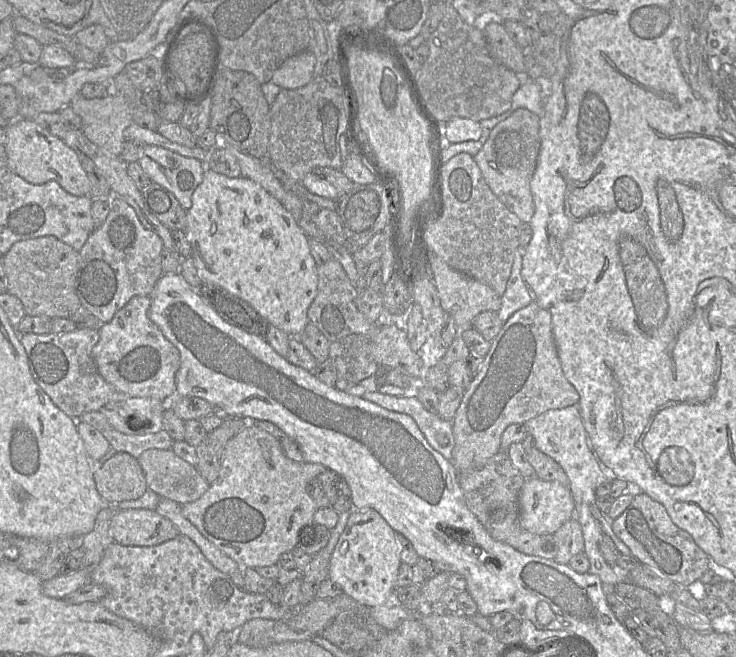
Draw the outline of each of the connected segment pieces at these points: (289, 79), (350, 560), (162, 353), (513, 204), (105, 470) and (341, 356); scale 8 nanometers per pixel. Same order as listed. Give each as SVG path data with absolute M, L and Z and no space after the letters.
M306 49L286 59L275 70L269 82L281 89L301 88L312 80L315 63L314 54Z
M373 509L353 510L330 557L328 579L363 606L382 606L396 600L401 563L397 533L384 518Z
M149 296L132 297L111 321L101 325L92 356L98 372L116 392L162 401L165 410L169 400L176 395L180 352L150 320L150 304Z
M525 108L517 109L492 129L480 151L473 156L491 191L522 223L529 223L534 214L530 183L540 149L539 125L539 116Z
M118 452L93 473L96 489L107 505L136 500L148 489L138 459L126 452Z
M349 334L330 344L329 358L333 362L337 378L335 387L345 391L362 380L375 375L378 364L371 353L368 336Z

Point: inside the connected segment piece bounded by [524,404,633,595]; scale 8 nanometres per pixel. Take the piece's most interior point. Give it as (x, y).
(559, 433)

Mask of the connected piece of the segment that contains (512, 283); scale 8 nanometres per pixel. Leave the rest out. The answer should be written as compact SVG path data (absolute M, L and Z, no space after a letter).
M519 246L516 250L511 275L506 290L501 296L502 305L498 317L504 324L516 311L528 306L534 301L534 292L528 287L521 275L525 248Z

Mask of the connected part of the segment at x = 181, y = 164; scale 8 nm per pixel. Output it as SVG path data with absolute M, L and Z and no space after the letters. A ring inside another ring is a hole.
M144 145L138 162L152 182L172 192L185 211L192 205L192 194L203 181L205 164L156 145Z

